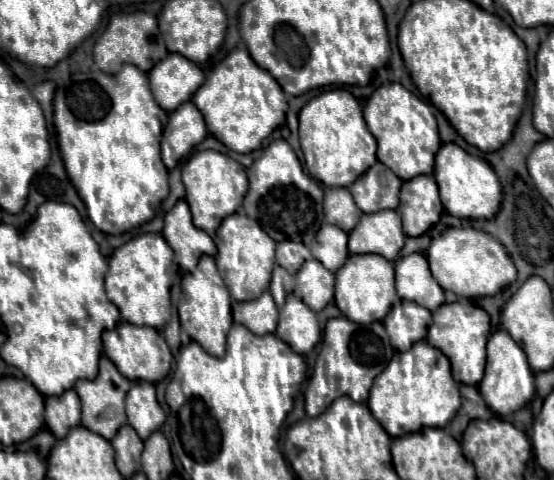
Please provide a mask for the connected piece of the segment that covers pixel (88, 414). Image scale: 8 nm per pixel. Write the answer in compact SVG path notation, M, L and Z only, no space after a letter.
M103 355L99 361L99 375L93 381L79 381L75 383L75 391L81 399L83 405L83 419L81 425L87 427L89 431L105 437L107 441L115 437L115 433L119 431L121 425L127 423L127 415L125 415L125 395L131 387L131 381L123 375L119 375L117 367Z

